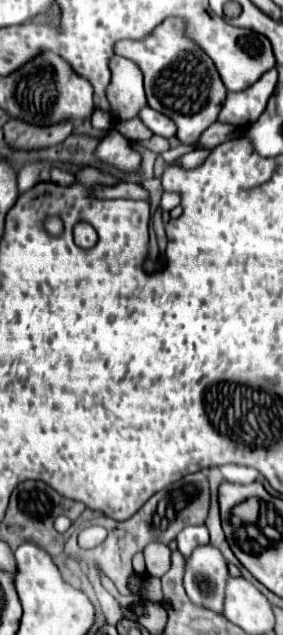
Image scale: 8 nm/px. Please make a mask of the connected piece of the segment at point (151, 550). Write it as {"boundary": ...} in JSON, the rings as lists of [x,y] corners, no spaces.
{"boundary":[[[151,542],[145,546],[143,550],[145,554],[145,564],[147,566],[157,566],[157,564],[165,564],[165,572],[169,568],[169,556],[171,556],[171,550],[165,546],[165,544],[159,544],[159,542]]]}

